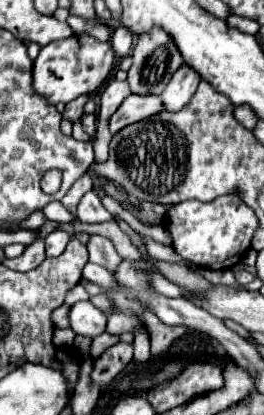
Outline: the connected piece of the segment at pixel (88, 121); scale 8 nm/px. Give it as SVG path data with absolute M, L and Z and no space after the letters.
M83 115L81 121L83 121L85 133L91 137L91 141L95 141L97 139L97 117L95 115Z

